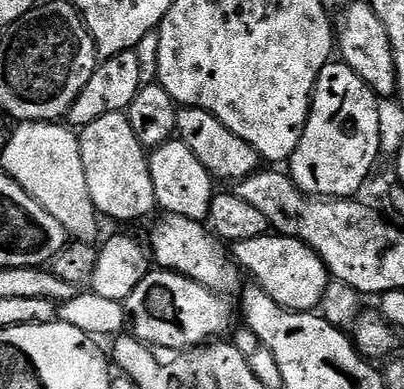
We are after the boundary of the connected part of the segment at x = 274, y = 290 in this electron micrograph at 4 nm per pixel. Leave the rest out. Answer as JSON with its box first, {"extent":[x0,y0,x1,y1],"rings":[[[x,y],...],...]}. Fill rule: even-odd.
{"extent":[231,233,332,312],"rings":[[[267,233],[231,244],[233,262],[247,274],[252,273],[257,284],[281,307],[289,311],[313,312],[322,303],[332,279],[322,258],[311,247],[295,238]]]}

